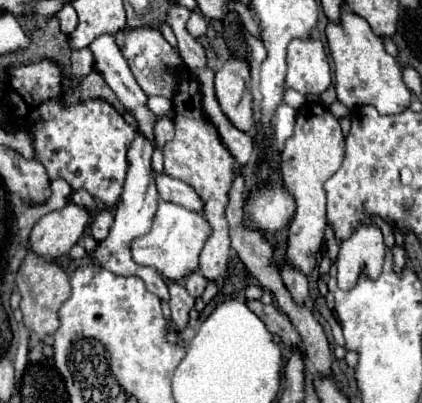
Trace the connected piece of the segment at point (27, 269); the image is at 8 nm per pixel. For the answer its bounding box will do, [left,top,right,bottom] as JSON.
[16,252,72,350]

